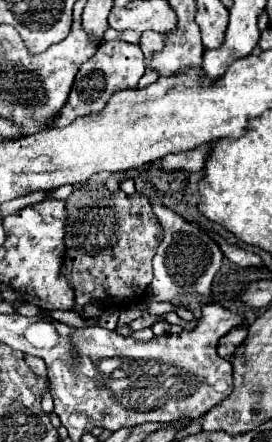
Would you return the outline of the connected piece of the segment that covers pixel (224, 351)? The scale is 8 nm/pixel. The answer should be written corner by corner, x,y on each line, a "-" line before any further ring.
242,327
232,329
228,335
224,335
224,337
220,339
220,343
218,343
218,355
220,355
222,359
226,359
226,361
232,361
236,349
244,343
246,335
248,335
248,333
246,333
246,329
242,329

